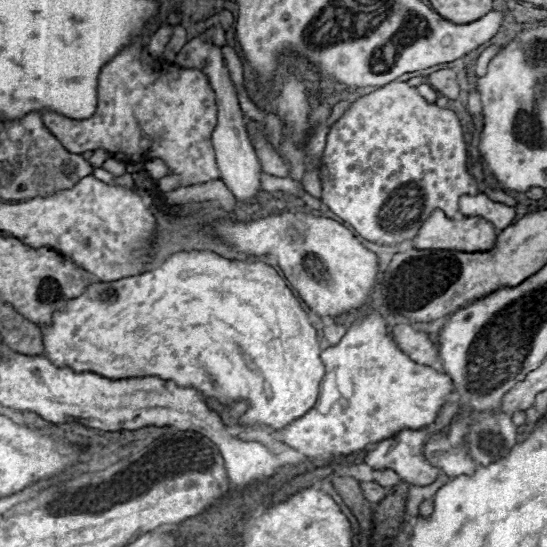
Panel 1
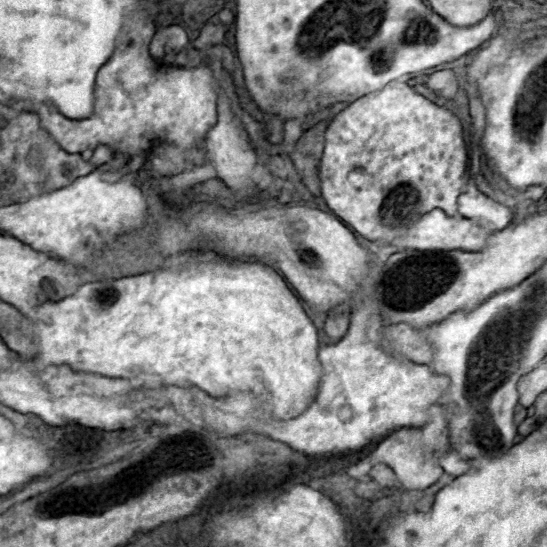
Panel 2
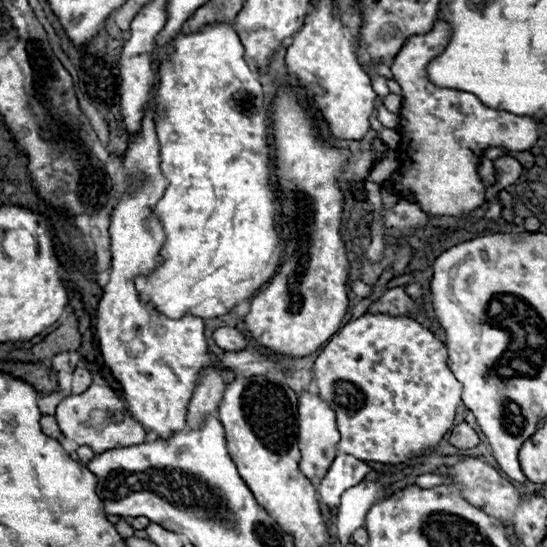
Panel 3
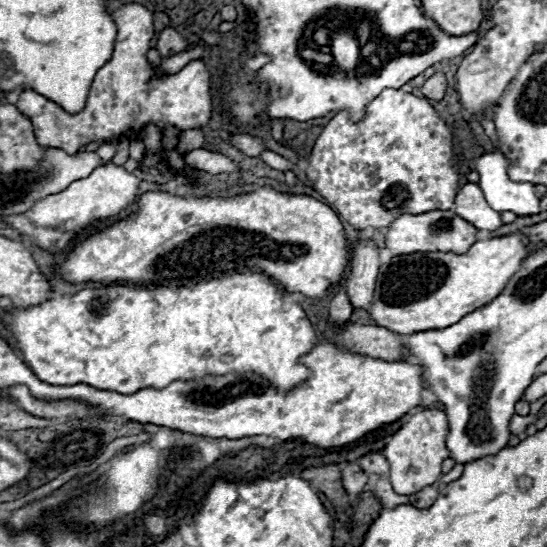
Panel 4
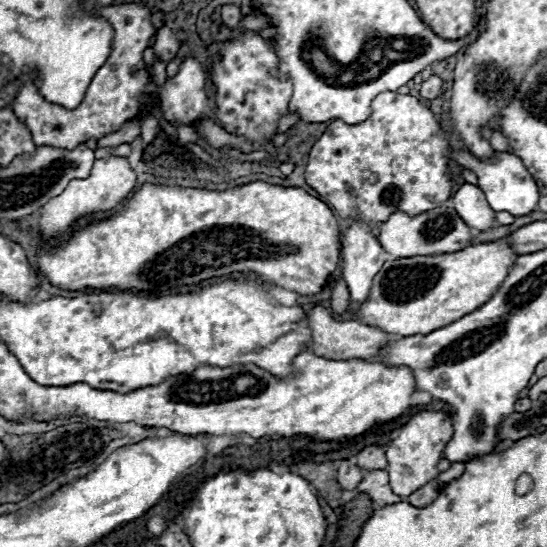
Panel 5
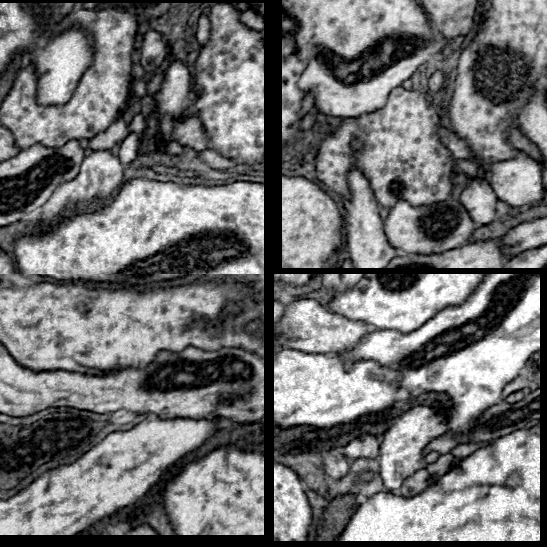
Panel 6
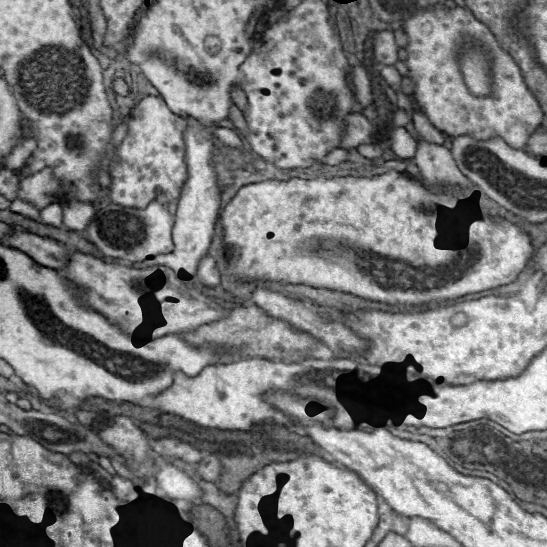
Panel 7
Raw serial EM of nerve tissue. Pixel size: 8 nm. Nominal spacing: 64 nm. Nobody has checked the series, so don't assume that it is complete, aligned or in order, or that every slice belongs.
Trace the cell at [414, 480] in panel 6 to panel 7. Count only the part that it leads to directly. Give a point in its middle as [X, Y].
[123, 490]

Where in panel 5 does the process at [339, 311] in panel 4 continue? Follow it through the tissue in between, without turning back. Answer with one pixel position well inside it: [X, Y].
[341, 301]

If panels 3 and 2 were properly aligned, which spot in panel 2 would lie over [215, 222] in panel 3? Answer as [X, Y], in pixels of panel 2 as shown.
[221, 331]

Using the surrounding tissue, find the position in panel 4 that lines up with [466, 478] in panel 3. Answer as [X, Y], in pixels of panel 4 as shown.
[480, 84]

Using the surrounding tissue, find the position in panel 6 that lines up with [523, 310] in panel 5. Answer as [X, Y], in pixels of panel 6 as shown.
[515, 303]

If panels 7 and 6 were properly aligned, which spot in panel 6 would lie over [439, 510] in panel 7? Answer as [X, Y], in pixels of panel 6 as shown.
[97, 497]

